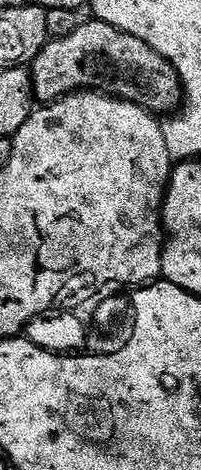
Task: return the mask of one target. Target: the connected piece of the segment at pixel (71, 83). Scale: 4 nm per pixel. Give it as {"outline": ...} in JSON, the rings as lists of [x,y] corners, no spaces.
{"outline":[[[92,18],[89,24],[80,22],[77,29],[69,37],[49,39],[48,45],[39,52],[31,62],[32,95],[41,105],[55,104],[63,96],[71,96],[74,92],[103,92],[105,96],[119,96],[121,100],[128,100],[147,112],[153,114],[171,113],[181,107],[184,99],[184,89],[180,82],[180,75],[142,38],[134,38],[134,34],[126,34],[106,22]]]}

